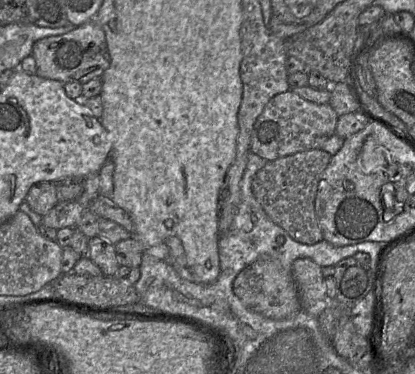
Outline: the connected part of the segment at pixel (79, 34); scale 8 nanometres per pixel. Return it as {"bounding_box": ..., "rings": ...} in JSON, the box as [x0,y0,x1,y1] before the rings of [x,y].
{"bounding_box":[31,20,110,84],"rings":[[[96,20],[76,26],[68,33],[37,40],[33,44],[31,55],[35,58],[38,76],[63,84],[73,81],[85,84],[94,78],[101,78],[110,65],[106,36]]]}

